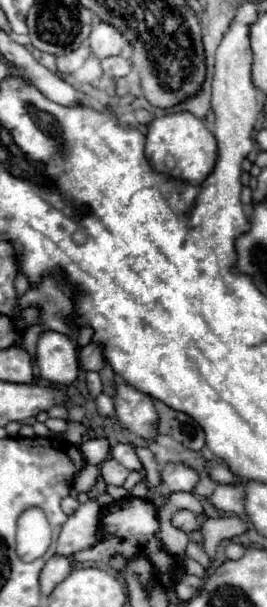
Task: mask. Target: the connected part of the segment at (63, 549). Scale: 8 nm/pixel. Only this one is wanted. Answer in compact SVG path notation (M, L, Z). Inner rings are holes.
M88 500L80 504L80 508L68 516L66 524L62 526L60 538L58 538L58 554L62 556L72 556L80 550L88 550L96 546L96 528L98 528L98 502Z

